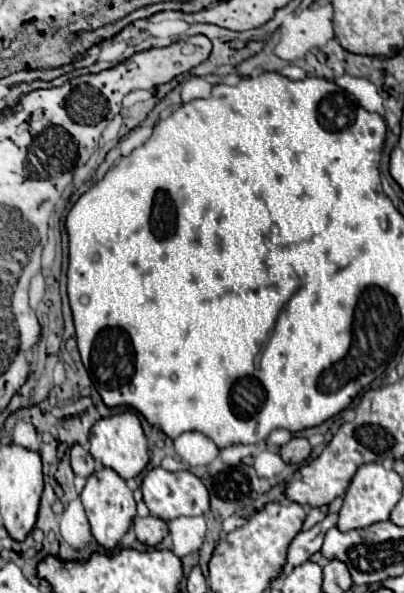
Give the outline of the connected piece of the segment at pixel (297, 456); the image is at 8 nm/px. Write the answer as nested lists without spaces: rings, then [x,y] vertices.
[[[293,437],[287,445],[281,447],[281,459],[285,463],[303,463],[311,453],[311,445],[305,437]]]

